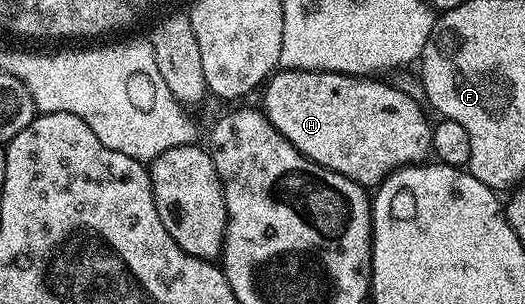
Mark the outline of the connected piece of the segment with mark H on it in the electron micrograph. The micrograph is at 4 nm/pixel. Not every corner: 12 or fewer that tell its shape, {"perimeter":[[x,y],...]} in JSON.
{"perimeter":[[279,70],[262,111],[368,190],[432,155],[379,78]]}

